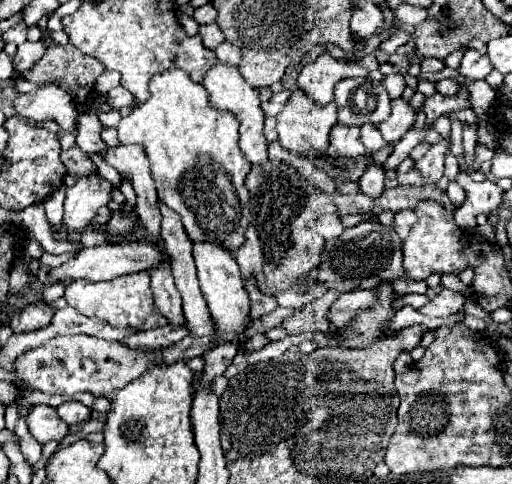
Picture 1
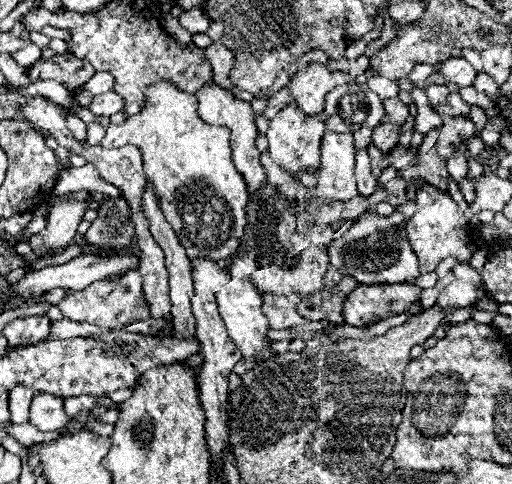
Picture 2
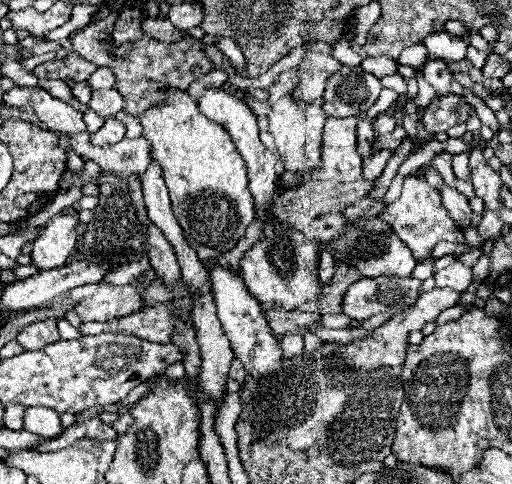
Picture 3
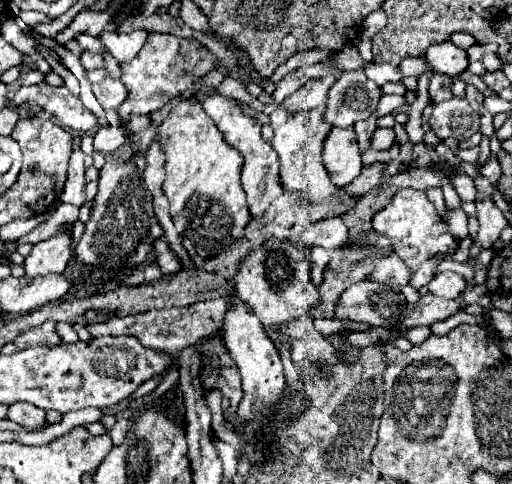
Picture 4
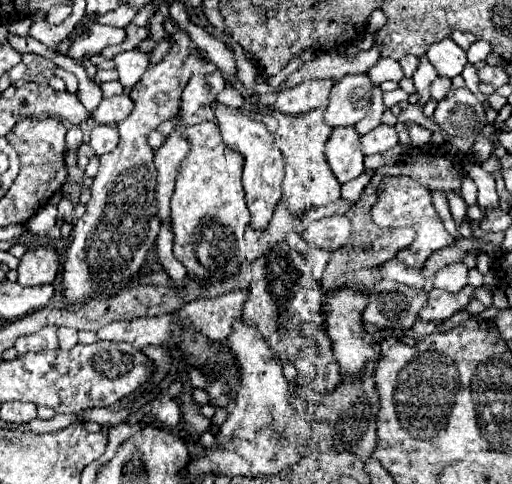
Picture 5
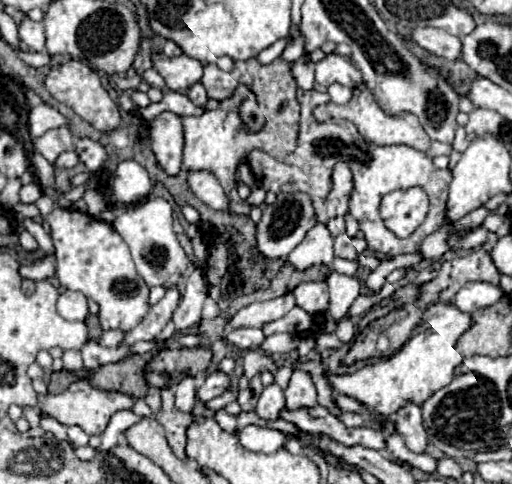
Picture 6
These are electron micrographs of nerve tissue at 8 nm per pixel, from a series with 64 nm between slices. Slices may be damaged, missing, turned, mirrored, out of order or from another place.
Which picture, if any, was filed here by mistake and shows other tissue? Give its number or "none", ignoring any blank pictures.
6

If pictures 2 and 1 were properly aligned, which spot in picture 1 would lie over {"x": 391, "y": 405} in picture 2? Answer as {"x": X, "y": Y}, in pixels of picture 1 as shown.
{"x": 382, "y": 411}

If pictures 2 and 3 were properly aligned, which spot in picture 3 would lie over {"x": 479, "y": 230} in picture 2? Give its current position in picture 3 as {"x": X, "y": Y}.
{"x": 469, "y": 217}

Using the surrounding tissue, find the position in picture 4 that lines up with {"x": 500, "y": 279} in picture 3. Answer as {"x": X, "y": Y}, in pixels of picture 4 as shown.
{"x": 492, "y": 294}

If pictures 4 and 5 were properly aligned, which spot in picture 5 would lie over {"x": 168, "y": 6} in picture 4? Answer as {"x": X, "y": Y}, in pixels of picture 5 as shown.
{"x": 170, "y": 4}

